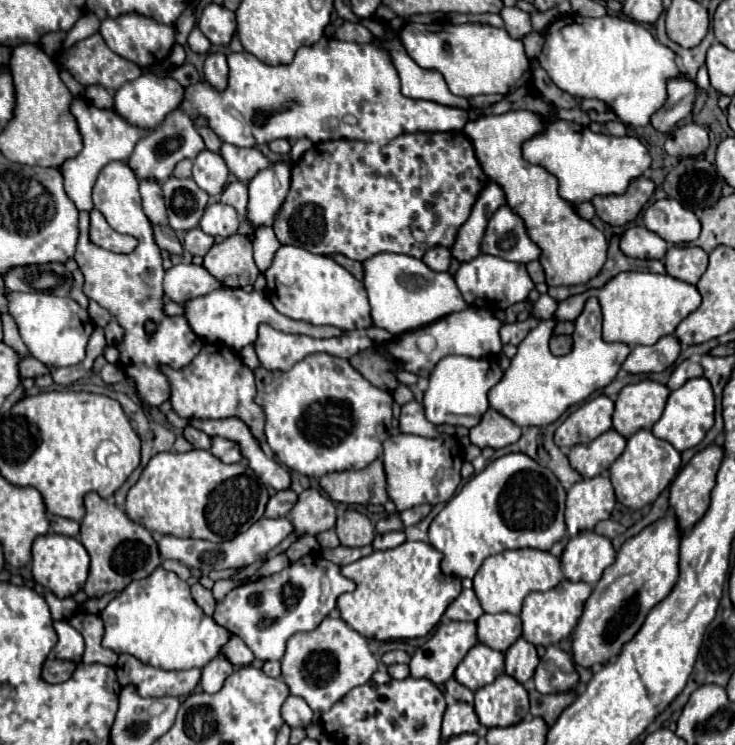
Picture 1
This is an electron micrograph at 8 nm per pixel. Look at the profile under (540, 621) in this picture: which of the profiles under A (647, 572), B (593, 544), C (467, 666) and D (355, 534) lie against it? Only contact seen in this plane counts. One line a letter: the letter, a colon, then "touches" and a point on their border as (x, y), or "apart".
A: touches (581, 612)
B: touches (579, 580)
C: apart
D: apart

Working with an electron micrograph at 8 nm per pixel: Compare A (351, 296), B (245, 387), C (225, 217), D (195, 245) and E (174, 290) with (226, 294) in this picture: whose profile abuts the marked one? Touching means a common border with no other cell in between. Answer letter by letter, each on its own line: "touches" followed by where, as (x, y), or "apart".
A: touches (298, 319)
B: touches (222, 344)
C: apart
D: apart
E: touches (202, 295)

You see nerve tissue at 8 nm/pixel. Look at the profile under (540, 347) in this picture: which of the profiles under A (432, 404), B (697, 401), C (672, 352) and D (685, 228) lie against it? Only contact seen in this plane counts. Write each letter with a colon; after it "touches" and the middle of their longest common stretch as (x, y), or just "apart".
A: touches (492, 387)
B: apart
C: touches (626, 357)
D: apart

